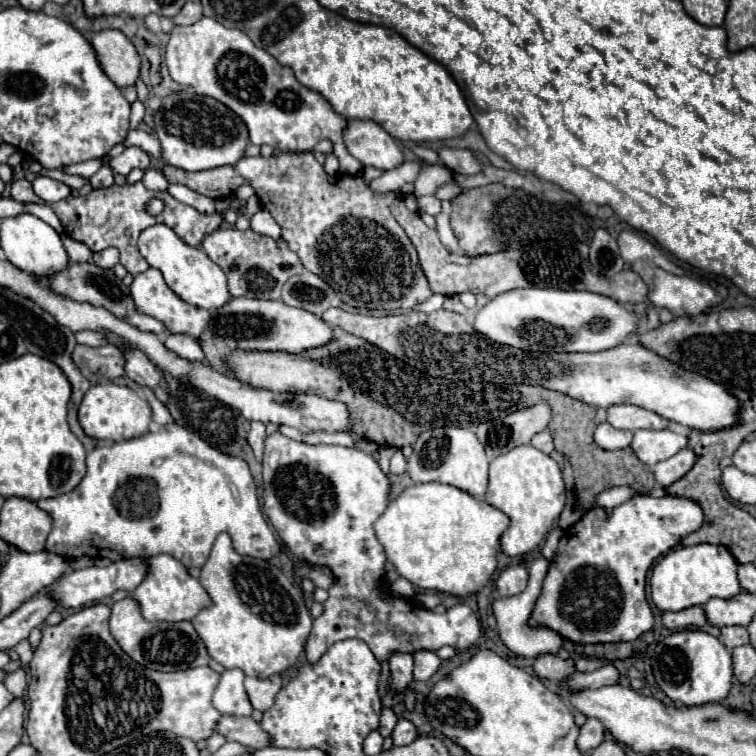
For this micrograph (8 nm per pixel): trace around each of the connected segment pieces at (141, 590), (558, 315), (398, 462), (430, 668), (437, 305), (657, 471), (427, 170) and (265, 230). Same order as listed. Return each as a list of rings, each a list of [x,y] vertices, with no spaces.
[[[153,555],[143,559],[147,565],[147,577],[129,595],[139,603],[141,613],[147,621],[187,621],[209,605],[209,595],[201,587],[199,579],[191,577],[187,567],[171,555]]]
[[[527,287],[527,289],[505,291],[489,299],[489,303],[479,309],[473,321],[473,327],[487,339],[501,345],[509,345],[509,347],[525,349],[525,351],[537,351],[537,353],[573,353],[573,351],[605,351],[605,349],[617,347],[623,343],[627,335],[637,331],[637,323],[639,323],[637,313],[627,313],[627,309],[621,303],[605,295],[597,295],[591,291],[561,291],[561,289]]]
[[[395,451],[391,457],[391,475],[401,475],[407,471],[407,461],[401,451]]]
[[[415,651],[413,659],[415,659],[413,677],[417,681],[427,681],[441,665],[441,659],[433,651]]]
[[[431,295],[425,303],[419,303],[415,309],[417,311],[423,311],[423,313],[431,313],[431,311],[437,311],[437,309],[441,309],[441,305],[443,305],[443,295]]]
[[[685,447],[677,455],[665,459],[653,467],[655,481],[663,487],[669,487],[677,479],[681,479],[693,467],[693,463],[695,463],[695,453],[689,447]]]
[[[423,165],[417,179],[415,179],[415,195],[423,197],[423,195],[433,195],[441,185],[445,183],[453,183],[453,173],[447,167],[439,167],[439,165]]]
[[[261,209],[259,213],[253,215],[251,219],[251,229],[259,235],[267,235],[271,239],[279,239],[281,237],[281,227],[279,223],[271,217],[271,213],[267,209]]]

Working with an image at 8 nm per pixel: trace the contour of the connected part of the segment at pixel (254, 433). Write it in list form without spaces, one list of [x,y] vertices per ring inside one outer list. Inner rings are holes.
[[[251,423],[251,431],[249,431],[249,445],[253,447],[253,453],[255,453],[255,457],[261,461],[261,457],[263,457],[263,443],[265,443],[265,437],[267,437],[267,433],[265,433],[265,425],[263,423]]]

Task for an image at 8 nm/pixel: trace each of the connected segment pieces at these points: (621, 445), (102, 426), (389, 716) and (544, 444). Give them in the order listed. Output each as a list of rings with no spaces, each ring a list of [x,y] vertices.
[[[601,423],[601,425],[595,429],[595,443],[597,443],[601,449],[607,449],[607,451],[625,449],[625,447],[631,445],[631,441],[633,441],[633,433],[631,433],[631,431],[615,429],[615,427],[609,425],[609,423]]]
[[[99,383],[85,393],[79,405],[79,423],[85,435],[97,441],[125,441],[147,433],[147,427],[151,423],[151,407],[127,385]]]
[[[383,707],[383,713],[381,713],[381,725],[379,725],[379,733],[381,733],[383,737],[389,737],[395,725],[397,725],[397,715],[395,715],[389,707]]]
[[[545,429],[545,431],[537,433],[537,435],[531,439],[531,445],[549,455],[549,453],[553,451],[553,437],[551,437],[551,433]]]

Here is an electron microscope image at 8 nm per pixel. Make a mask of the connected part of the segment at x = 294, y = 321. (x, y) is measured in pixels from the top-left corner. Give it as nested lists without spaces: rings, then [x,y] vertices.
[[[231,299],[225,307],[213,311],[209,329],[215,337],[221,337],[231,349],[249,351],[287,351],[301,353],[311,347],[321,347],[331,341],[331,327],[309,311],[289,307],[283,301],[261,301],[261,299]]]

